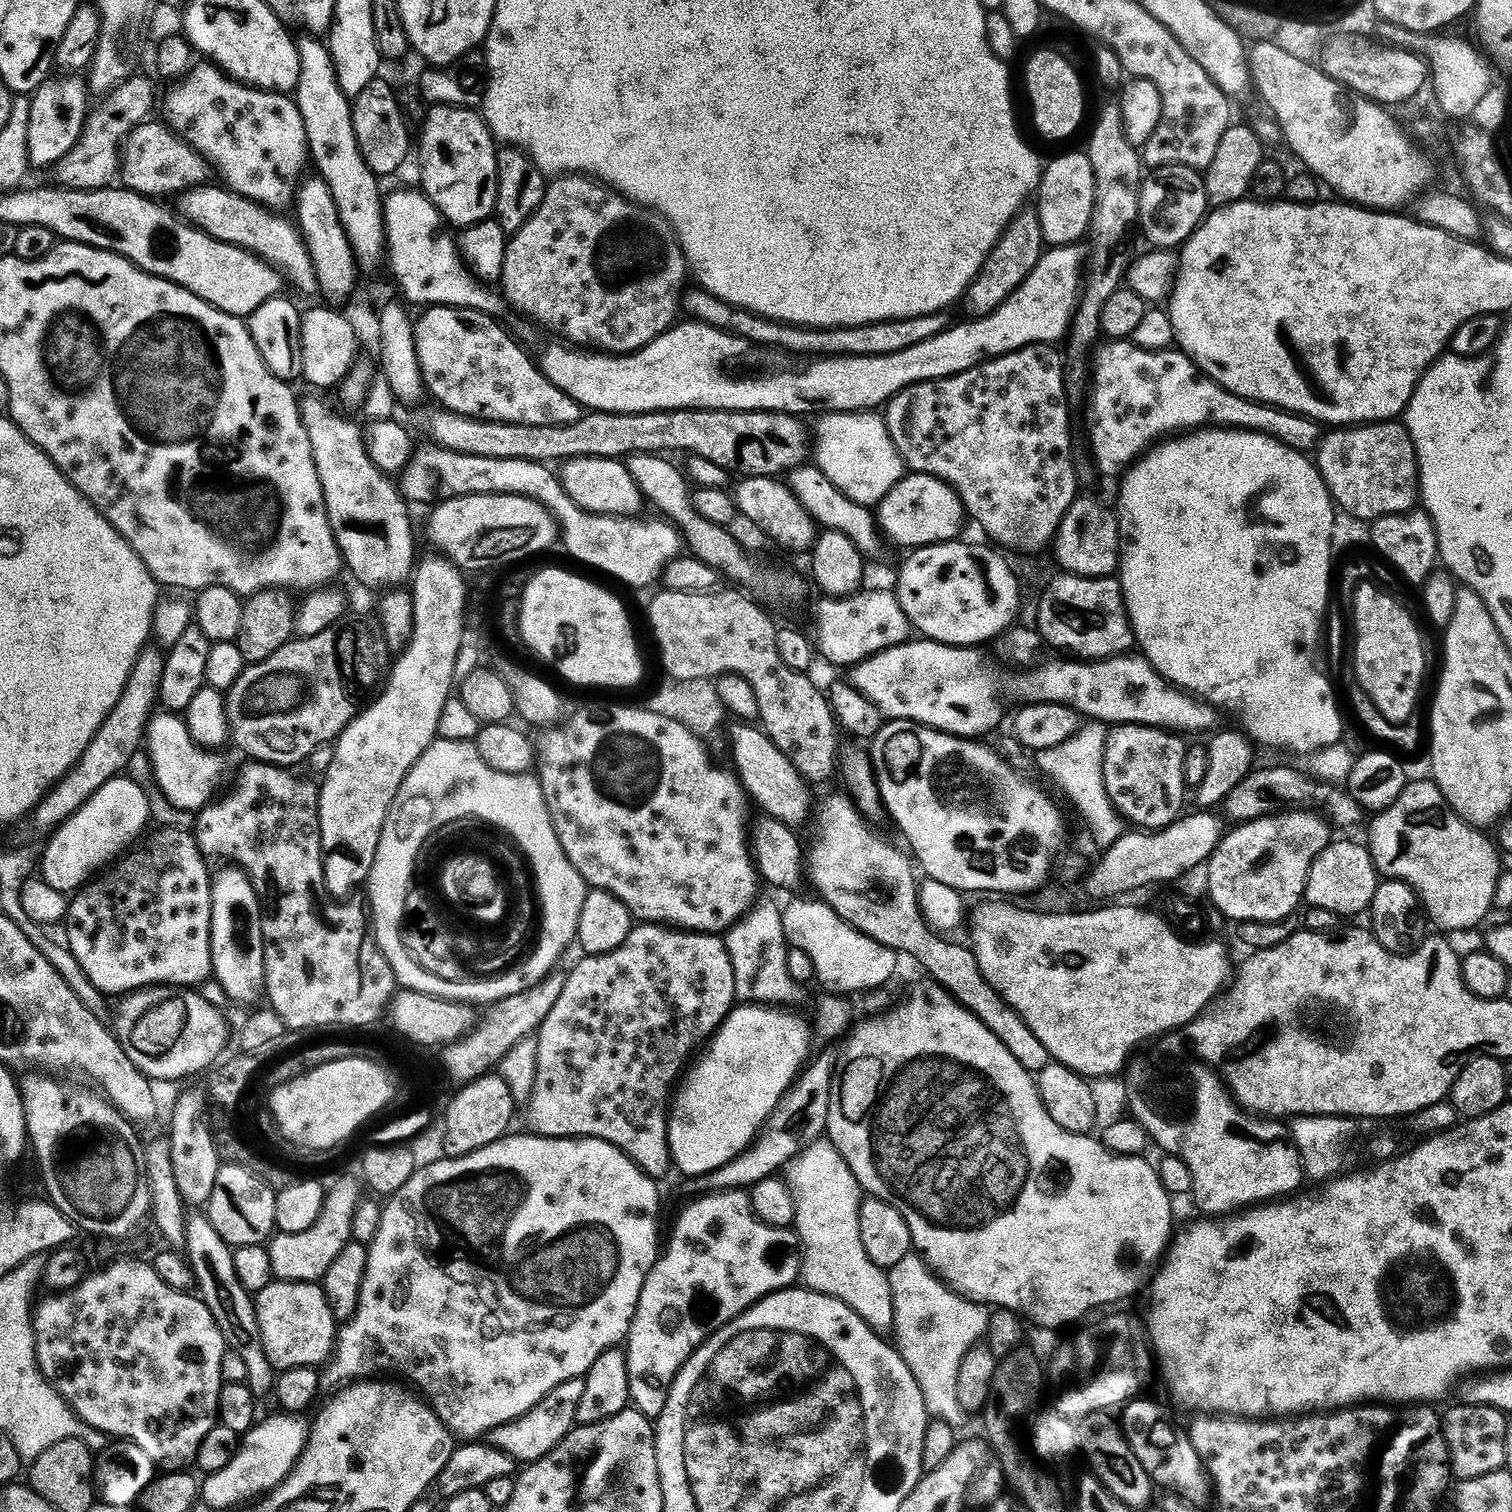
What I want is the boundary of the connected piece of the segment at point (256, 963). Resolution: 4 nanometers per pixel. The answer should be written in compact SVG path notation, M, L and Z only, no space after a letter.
M235 866L216 872L212 882L212 976L236 1004L259 1005L266 996L264 914L248 876Z

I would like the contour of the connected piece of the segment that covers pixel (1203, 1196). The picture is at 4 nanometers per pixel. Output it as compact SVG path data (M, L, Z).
M1227 1087L1216 1092L1216 1096L1208 1096L1208 1100L1200 1104L1200 1116L1196 1116L1196 1124L1192 1124L1192 1128L1164 1128L1154 1116L1148 1116L1148 1124L1143 1128L1148 1132L1149 1139L1163 1149L1163 1153L1180 1156L1190 1166L1190 1174L1194 1174L1192 1196L1208 1218L1228 1218L1241 1210L1291 1197L1299 1193L1296 1191L1300 1183L1306 1180L1289 1129L1283 1123L1277 1128L1264 1128L1264 1118L1257 1118L1238 1107Z

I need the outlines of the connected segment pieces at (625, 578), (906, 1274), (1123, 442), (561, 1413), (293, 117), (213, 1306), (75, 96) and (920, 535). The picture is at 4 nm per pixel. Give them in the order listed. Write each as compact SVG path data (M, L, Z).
M435 446L422 447L415 453L410 465L402 474L402 495L405 501L416 504L428 504L435 506L445 500L457 500L463 496L525 496L536 500L543 508L547 508L549 514L558 525L559 535L564 540L564 548L576 560L621 580L624 584L633 584L636 588L644 588L663 577L669 564L673 564L681 555L682 532L675 524L664 518L656 520L640 520L636 516L599 516L596 512L586 512L579 508L566 494L564 485L560 483L560 477L547 464L530 462L522 458L478 458L474 454L458 454L445 448Z
M920 1254L902 1258L890 1270L890 1279L898 1317L895 1347L922 1390L929 1417L960 1430L970 1420L970 1414L958 1402L958 1369L968 1351L985 1339L989 1309L949 1287Z
M1127 340L1101 343L1095 352L1096 357L1092 360L1092 397L1088 400L1088 444L1092 447L1092 460L1104 476L1123 477L1137 460L1165 438L1204 430L1209 426L1241 432L1263 432L1274 440L1281 440L1295 452L1305 454L1311 453L1322 439L1322 428L1317 421L1227 392L1221 384L1210 379L1185 352L1148 352Z
M581 1378L558 1386L541 1404L534 1406L534 1410L530 1410L513 1424L507 1424L493 1431L490 1434L490 1442L498 1450L510 1454L524 1466L546 1458L572 1433L573 1428L577 1427L578 1404L582 1402L587 1385L587 1379Z
M200 62L193 67L189 76L172 92L168 100L167 123L172 131L179 132L192 147L199 149L204 157L220 174L233 192L245 196L255 204L263 204L273 210L283 209L283 204L293 199L298 183L302 178L301 170L309 161L306 126L291 95L279 92L266 92L263 88L250 88L233 80L211 62Z
M204 1214L189 1215L186 1242L188 1243L186 1259L196 1276L199 1295L210 1310L210 1314L214 1314L220 1333L224 1335L225 1345L242 1354L242 1359L246 1362L248 1388L257 1398L264 1398L267 1392L269 1395L275 1389L278 1372L266 1358L266 1350L262 1346L262 1334L258 1330L258 1314L253 1293L246 1291L242 1282L238 1282L238 1270L234 1270L232 1257L234 1249L220 1237L218 1230L214 1230L214 1226Z
M49 78L30 96L30 134L28 135L28 162L33 169L55 169L74 150L88 123L90 88L80 78Z
M921 472L905 475L904 479L899 480L894 490L890 490L890 494L886 494L886 498L878 505L878 527L881 533L887 539L889 536L898 547L908 548L907 550L926 548L929 544L947 544L955 541L959 537L956 535L964 528L964 520L966 521L966 513L960 495L945 480L927 476Z

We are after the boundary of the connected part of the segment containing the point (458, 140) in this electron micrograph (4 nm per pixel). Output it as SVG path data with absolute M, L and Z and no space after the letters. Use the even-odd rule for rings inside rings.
M441 104L427 109L424 134L420 138L420 160L424 163L424 185L422 191L431 200L449 225L457 224L463 230L472 224L480 224L495 213L498 198L498 151L497 141L488 129L483 115L471 108L451 108Z

